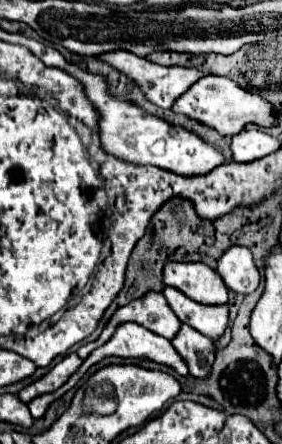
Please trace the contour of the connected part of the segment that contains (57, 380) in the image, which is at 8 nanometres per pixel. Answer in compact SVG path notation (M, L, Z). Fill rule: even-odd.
M71 353L67 355L63 361L59 361L45 377L41 377L39 381L31 383L29 387L25 387L21 393L19 393L19 399L23 403L29 403L31 399L39 397L39 395L45 395L45 393L53 393L55 389L59 389L79 367L81 367L81 357L77 353Z

